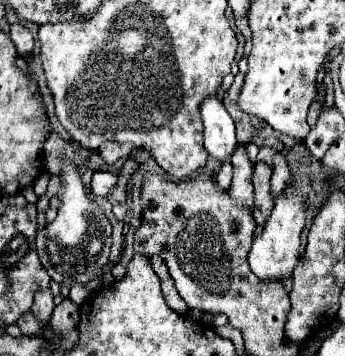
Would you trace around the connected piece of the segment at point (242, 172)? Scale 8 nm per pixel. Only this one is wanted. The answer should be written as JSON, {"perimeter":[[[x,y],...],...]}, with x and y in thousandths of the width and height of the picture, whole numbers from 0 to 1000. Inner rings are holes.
{"perimeter":[[[696,402],[678,419],[667,452],[678,463],[678,503],[667,520],[672,553],[684,553],[684,565],[696,565],[701,576],[730,587],[730,537],[736,537],[736,525],[730,525],[730,458],[719,447],[707,402]]]}

